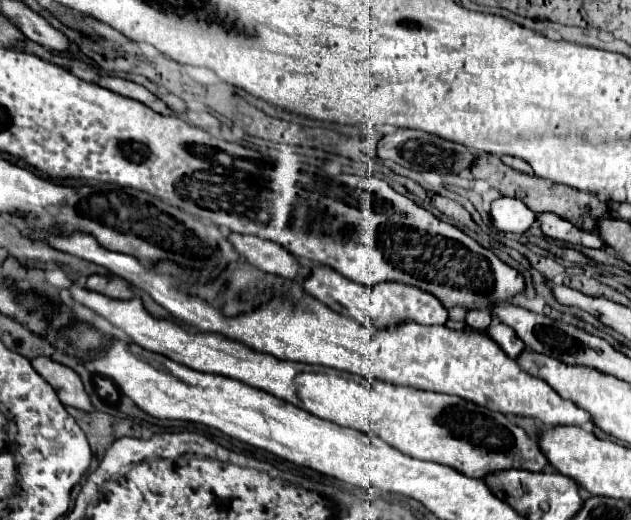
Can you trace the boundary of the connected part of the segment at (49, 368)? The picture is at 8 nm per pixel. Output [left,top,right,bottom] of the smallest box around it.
[31,357,93,411]

